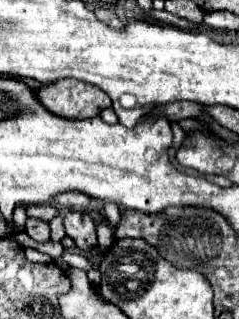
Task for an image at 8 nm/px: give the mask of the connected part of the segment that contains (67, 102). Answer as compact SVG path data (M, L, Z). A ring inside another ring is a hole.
M78 80L44 84L36 94L38 100L50 108L50 112L64 118L94 118L104 108L112 106L112 100L104 90Z

